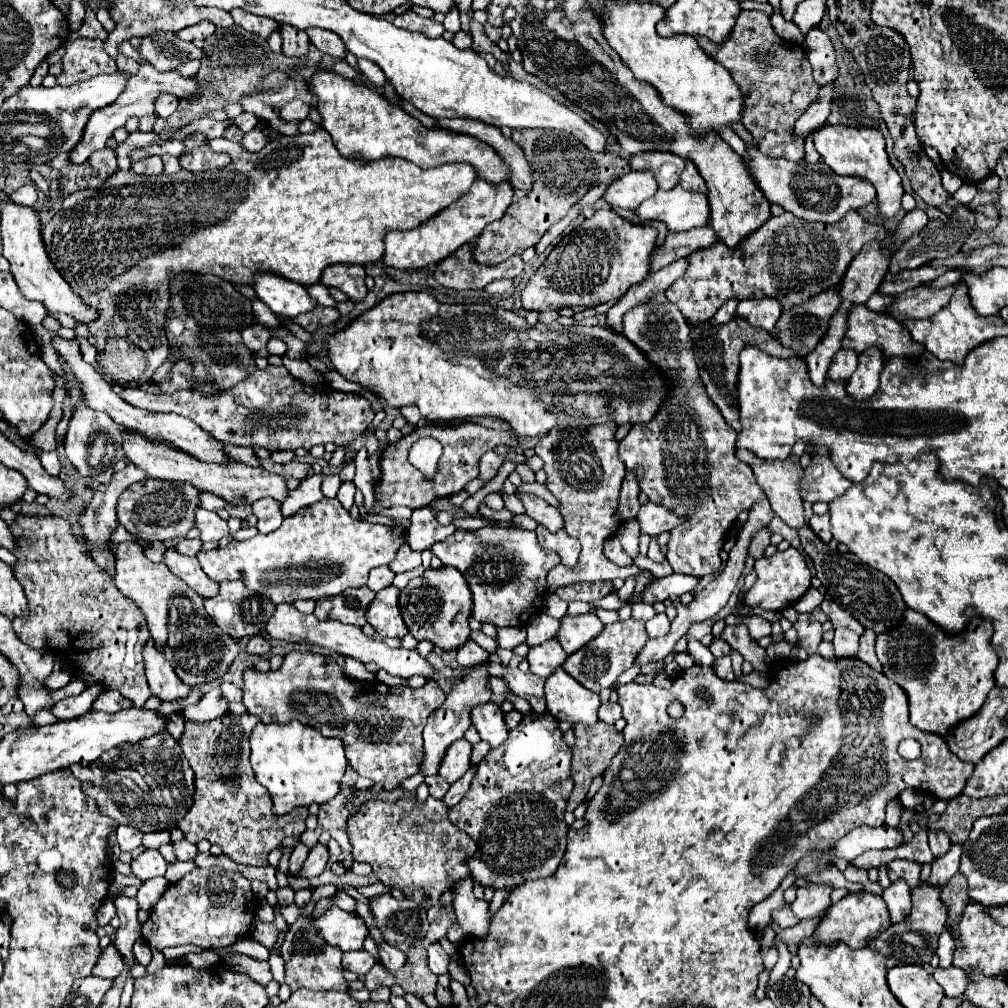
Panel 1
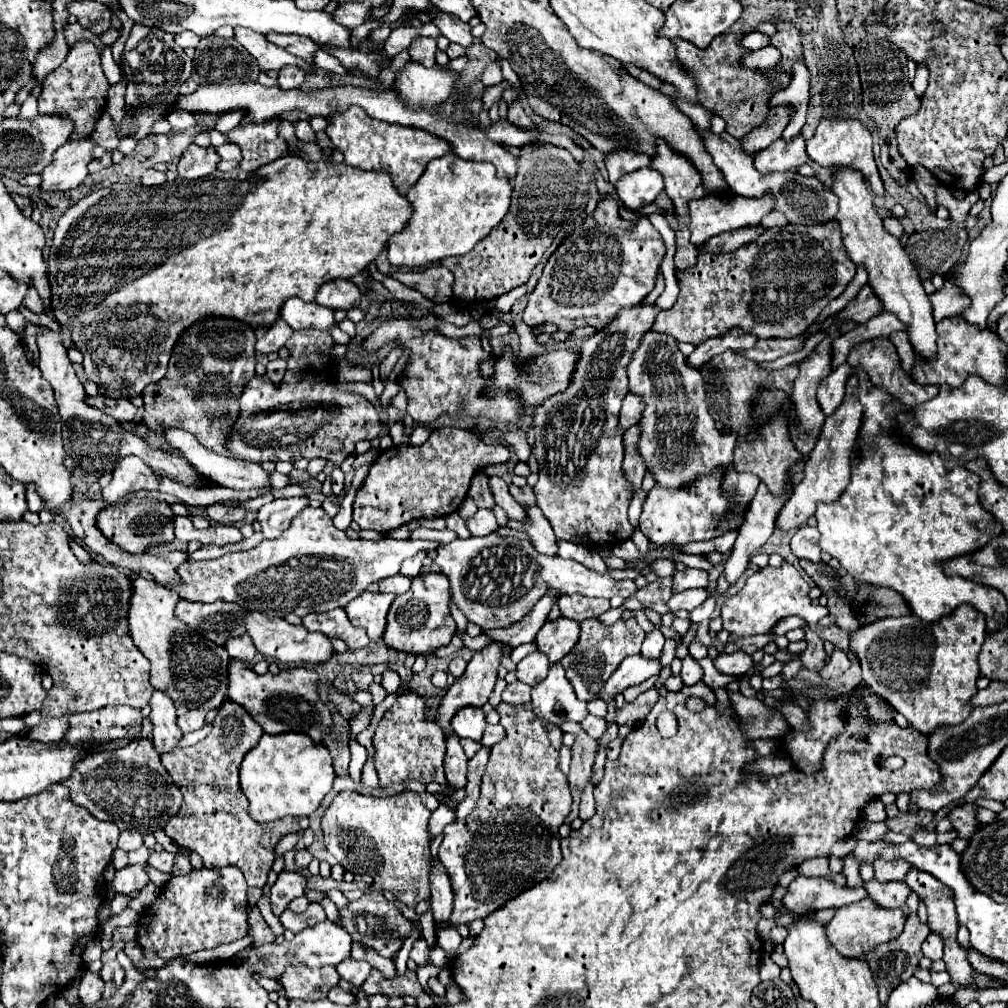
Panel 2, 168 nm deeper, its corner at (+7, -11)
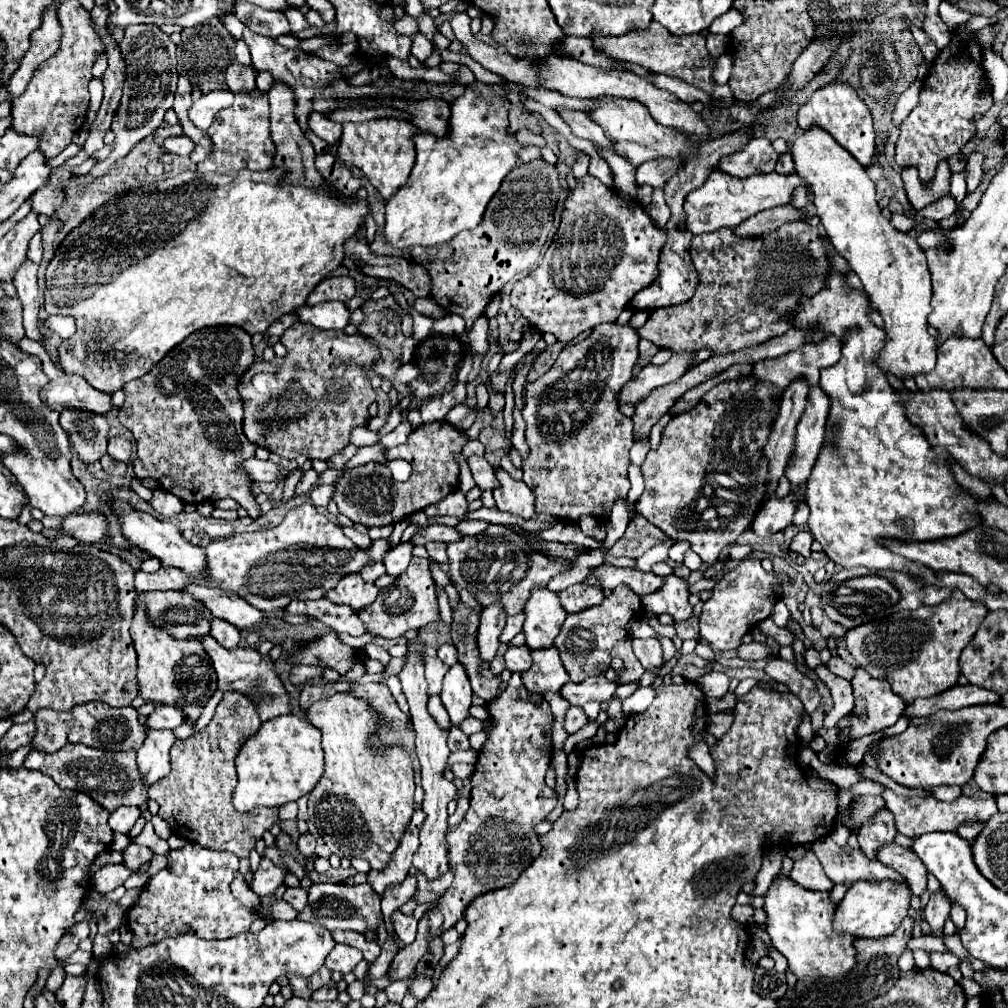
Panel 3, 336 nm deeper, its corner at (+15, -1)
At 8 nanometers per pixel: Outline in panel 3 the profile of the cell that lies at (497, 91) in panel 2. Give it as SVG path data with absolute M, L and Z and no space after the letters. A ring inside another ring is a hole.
M470 83L466 91L450 105L450 119L448 119L448 133L444 137L436 137L432 133L416 133L416 165L408 177L408 183L388 199L386 203L386 231L384 237L390 245L404 249L410 245L438 245L450 241L464 229L474 229L486 211L488 201L498 191L504 177L514 169L518 163L518 149L522 147L514 135L508 133L508 111L510 101L506 93L498 85L484 85L484 83Z

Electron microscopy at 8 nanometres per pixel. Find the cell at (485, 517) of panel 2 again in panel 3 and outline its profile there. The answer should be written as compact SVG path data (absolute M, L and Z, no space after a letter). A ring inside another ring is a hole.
M458 489L458 491L450 493L448 497L444 497L444 501L438 501L436 505L430 505L428 509L424 509L424 513L426 513L426 517L440 517L440 515L464 517L464 515L468 515L466 507L468 507L468 501L466 501L464 493Z

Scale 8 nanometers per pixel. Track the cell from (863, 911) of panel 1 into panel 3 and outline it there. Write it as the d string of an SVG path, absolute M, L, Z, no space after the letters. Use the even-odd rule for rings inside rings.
M856 881L836 907L834 931L852 933L854 937L886 937L892 935L904 917L908 917L912 891L906 883L896 881Z

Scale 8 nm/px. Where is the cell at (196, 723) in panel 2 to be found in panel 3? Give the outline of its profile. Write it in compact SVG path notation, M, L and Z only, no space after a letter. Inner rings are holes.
M156 705L156 709L148 715L148 729L176 729L184 723L184 711L172 705Z

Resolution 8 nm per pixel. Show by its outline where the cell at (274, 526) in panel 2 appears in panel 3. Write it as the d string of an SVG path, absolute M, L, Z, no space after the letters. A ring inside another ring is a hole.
M308 469L308 471L302 475L302 479L300 479L298 487L296 487L296 495L304 495L304 493L308 493L312 487L316 487L318 477L320 477L320 475L318 475L314 469Z

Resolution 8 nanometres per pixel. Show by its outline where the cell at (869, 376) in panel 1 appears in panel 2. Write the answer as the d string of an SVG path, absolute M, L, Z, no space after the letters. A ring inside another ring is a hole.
M852 375L846 383L846 397L840 403L840 407L832 413L832 417L826 417L824 427L820 431L820 437L810 453L810 459L804 463L804 479L794 485L794 491L790 499L784 503L776 525L784 531L792 527L800 527L806 523L810 515L814 515L818 503L834 503L850 483L850 457L852 457L852 445L858 437L858 431L862 427L862 405L858 401L858 377Z

